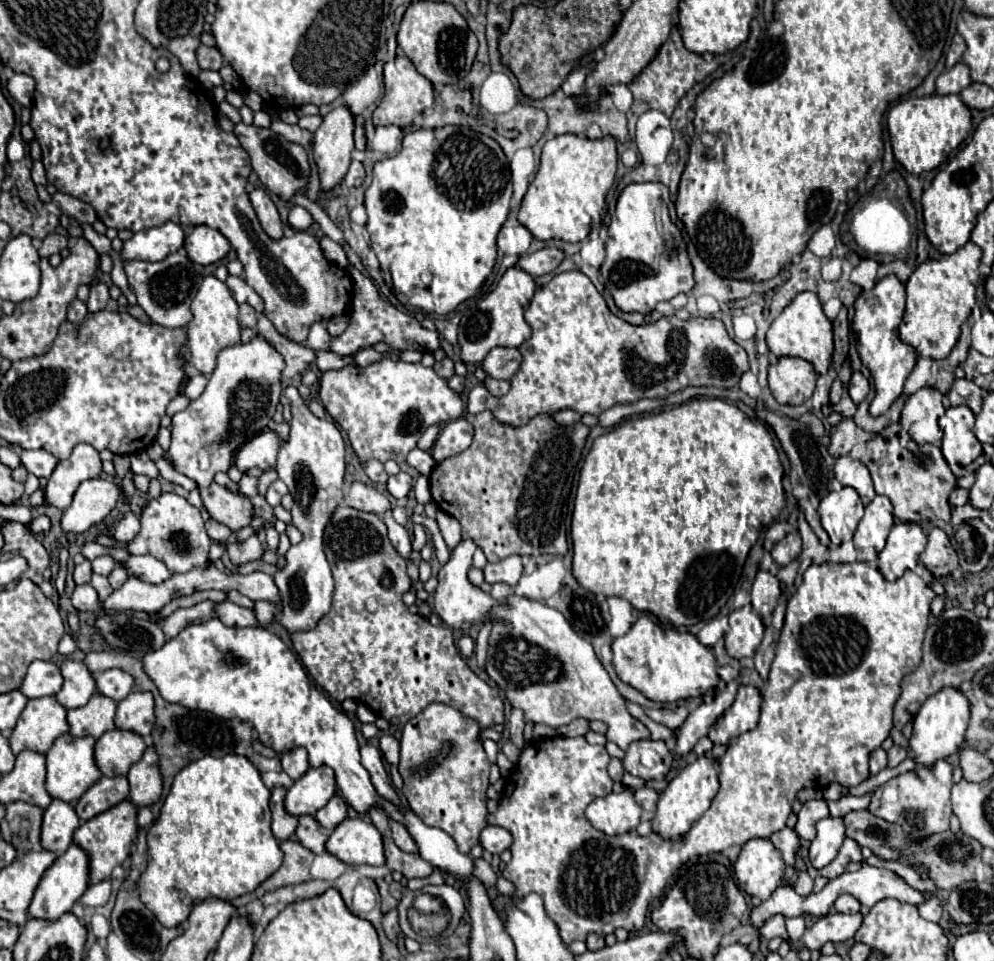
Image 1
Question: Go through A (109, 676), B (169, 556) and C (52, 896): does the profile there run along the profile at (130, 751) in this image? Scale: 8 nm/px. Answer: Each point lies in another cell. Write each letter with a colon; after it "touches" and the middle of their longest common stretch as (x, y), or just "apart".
A: apart
B: apart
C: apart

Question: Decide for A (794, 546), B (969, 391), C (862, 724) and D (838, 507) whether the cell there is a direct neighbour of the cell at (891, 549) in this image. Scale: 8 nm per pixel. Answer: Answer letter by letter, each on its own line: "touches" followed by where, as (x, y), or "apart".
A: apart
B: apart
C: touches (896, 578)
D: apart

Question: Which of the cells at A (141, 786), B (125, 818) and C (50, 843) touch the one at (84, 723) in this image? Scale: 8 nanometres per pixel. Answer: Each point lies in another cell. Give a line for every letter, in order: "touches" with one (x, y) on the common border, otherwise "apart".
A: apart
B: apart
C: apart

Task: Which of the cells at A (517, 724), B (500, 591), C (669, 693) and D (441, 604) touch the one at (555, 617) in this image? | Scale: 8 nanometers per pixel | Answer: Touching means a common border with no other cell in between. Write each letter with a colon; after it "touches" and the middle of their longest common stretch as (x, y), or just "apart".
A: touches (523, 712)
B: touches (506, 601)
C: touches (620, 692)
D: touches (490, 611)

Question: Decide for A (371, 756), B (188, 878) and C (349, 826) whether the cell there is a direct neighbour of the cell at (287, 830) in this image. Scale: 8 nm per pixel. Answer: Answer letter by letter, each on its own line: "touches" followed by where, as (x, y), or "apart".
A: apart
B: touches (271, 818)
C: apart

